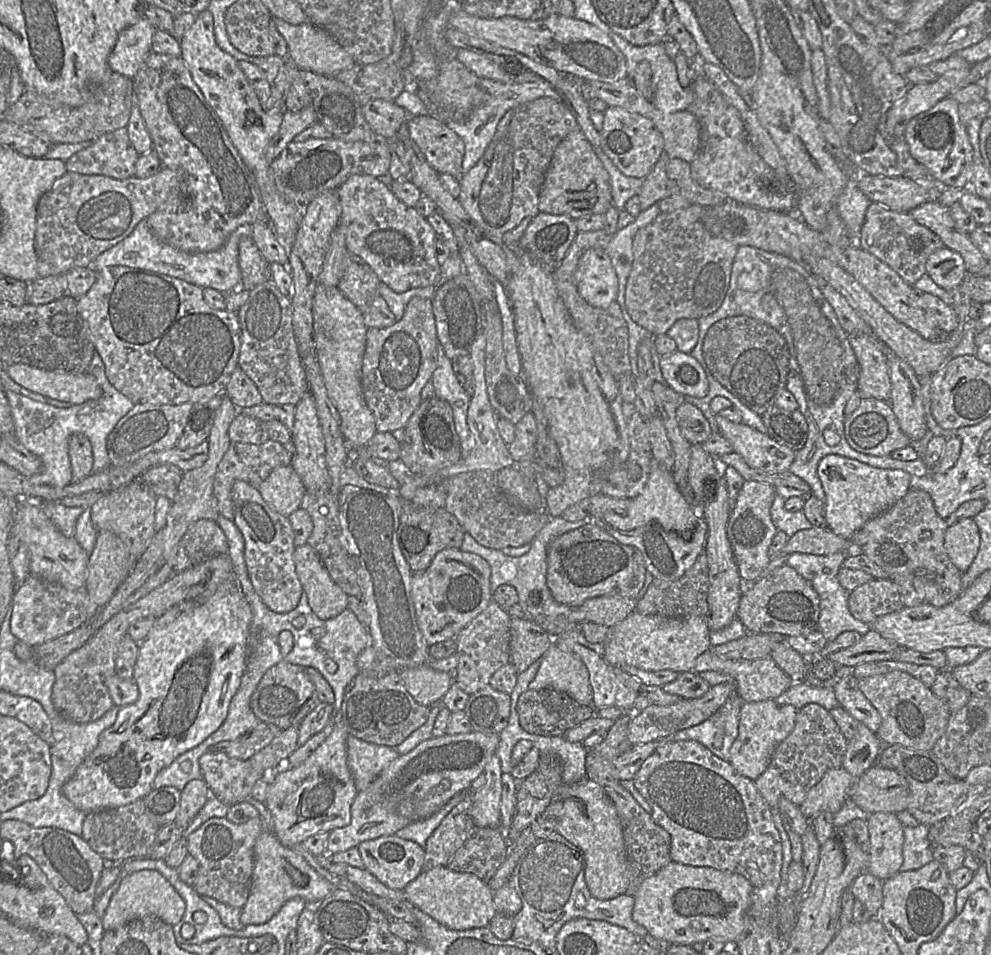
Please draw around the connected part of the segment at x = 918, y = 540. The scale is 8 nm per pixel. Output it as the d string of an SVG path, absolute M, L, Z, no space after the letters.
M910 488L908 493L892 507L871 518L856 530L850 538L850 543L860 546L863 554L888 573L889 578L900 589L904 607L920 604L940 607L952 602L962 591L962 573L952 563L944 547L945 532L948 527L946 519L937 514L930 494L924 490Z

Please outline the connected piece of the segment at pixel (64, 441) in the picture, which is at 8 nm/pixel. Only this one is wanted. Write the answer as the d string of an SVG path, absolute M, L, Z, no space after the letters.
M95 351L90 362L89 372L96 377L102 388L102 395L80 405L62 409L32 400L12 391L5 391L11 415L14 421L14 434L19 443L30 453L37 456L42 463L41 471L29 477L35 486L52 486L63 488L72 483L72 468L68 453L69 438L72 434L82 434L90 442L93 454L92 474L104 470L109 465L106 441L109 433L133 407L134 403L118 392L108 381L104 363Z

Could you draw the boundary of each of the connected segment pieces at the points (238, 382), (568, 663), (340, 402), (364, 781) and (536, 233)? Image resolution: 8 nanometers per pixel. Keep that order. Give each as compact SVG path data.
M239 367L231 374L224 394L238 409L263 403L262 396L255 383Z
M552 645L541 658L540 667L528 689L554 689L566 693L580 704L592 706L589 672L577 656Z
M318 283L313 298L313 334L320 370L324 379L328 397L334 406L343 437L355 448L364 448L377 432L375 419L363 397L361 386L362 360L366 347L366 327L363 312L349 301L337 287Z
M348 736L347 765L358 792L364 791L383 769L400 754L395 747L365 742Z
M540 212L530 221L517 248L554 273L578 232L574 219Z

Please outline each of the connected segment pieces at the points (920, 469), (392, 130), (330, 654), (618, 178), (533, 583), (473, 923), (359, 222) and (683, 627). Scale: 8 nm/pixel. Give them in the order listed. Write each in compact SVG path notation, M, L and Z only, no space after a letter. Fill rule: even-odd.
M738 246L735 255L729 288L721 306L713 313L698 319L699 339L689 353L703 368L708 391L704 397L685 396L685 401L702 411L708 420L712 432L719 432L715 414L710 409L710 402L716 396L727 398L742 416L742 423L766 433L761 415L743 405L737 397L721 385L710 373L702 351L704 337L708 329L717 321L732 316L748 316L762 321L781 333L791 350L797 364L797 373L803 381L807 397L807 413L804 414L808 425L808 437L802 449L795 454L789 472L803 479L810 486L810 492L822 502L825 493L817 474L819 461L830 454L837 454L858 460L872 467L899 469L911 476L924 476L930 468L921 459L902 461L890 456L873 456L854 450L844 436L844 409L847 401L857 390L859 364L849 342L849 335L841 327L837 316L818 287L818 280L800 263L780 254L771 253L752 246ZM761 264L769 266L770 272L766 284L757 291L748 291L738 286L738 277L746 269L754 269Z
M384 99L363 104L362 112L377 135L387 139L395 138L411 116L404 108Z
M219 515L216 522L227 538L228 556L233 564L233 572L252 609L253 618L250 626L246 669L240 687L230 702L223 724L198 746L179 755L168 767L160 770L153 781L153 790L172 786L181 791L189 781L201 779L199 758L207 753L210 747L224 741L236 740L260 723L250 708L250 698L264 673L273 665L286 662L316 669L331 686L334 692L333 706L337 711L343 700L346 686L360 671L357 667L358 656L367 646L371 645L370 635L355 613L345 609L333 618L321 619L309 606L304 591L298 605L292 611L276 612L266 606L251 584L244 558L244 540L234 520L225 519ZM281 631L290 631L294 638L292 649L282 657L278 646Z
M599 149L599 153L602 154L600 156L604 163L604 169L610 178L612 205L622 211L626 202L639 194L642 187L642 180L625 176L614 166L602 149Z
M563 517L550 518L537 534L535 539L531 542L532 545L530 550L519 557L507 556L502 550L482 546L468 533L465 534L462 545L459 549L465 552L474 553L487 561L491 570L491 593L503 584L514 586L519 598L518 604L526 612L525 619L533 621L533 617L538 616L539 614L567 614L568 611L572 609L572 607L558 603L552 596L549 596L549 599L547 599L543 604L539 598L539 593L542 588L548 588L546 584L546 574L548 546L550 542L556 537L561 536L570 530L577 529L587 523L593 523L593 520L569 522L563 519Z
M447 866L423 870L403 889L405 900L431 918L453 930L468 930L489 926L497 914L494 892L488 883L471 873L460 873Z
M356 174L337 187L341 204L338 225L344 227L349 253L361 257L376 273L381 283L400 293L412 288L437 286L440 283L441 264L437 260L435 230L427 219L401 202L390 187L371 175Z
M634 611L624 620L608 627L604 642L604 659L613 667L629 665L648 671L692 671L696 658L709 650L711 630L705 617L681 618L643 615Z

